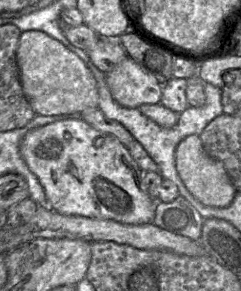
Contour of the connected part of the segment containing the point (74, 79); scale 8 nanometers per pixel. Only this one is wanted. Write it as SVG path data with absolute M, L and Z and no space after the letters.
M40 30L21 33L16 50L19 80L36 115L81 113L98 107L96 80L84 62L65 45Z

